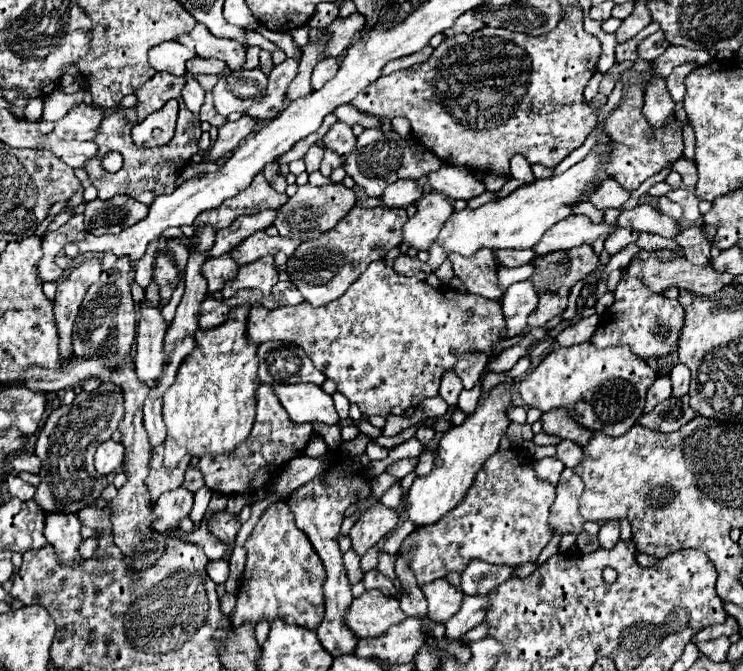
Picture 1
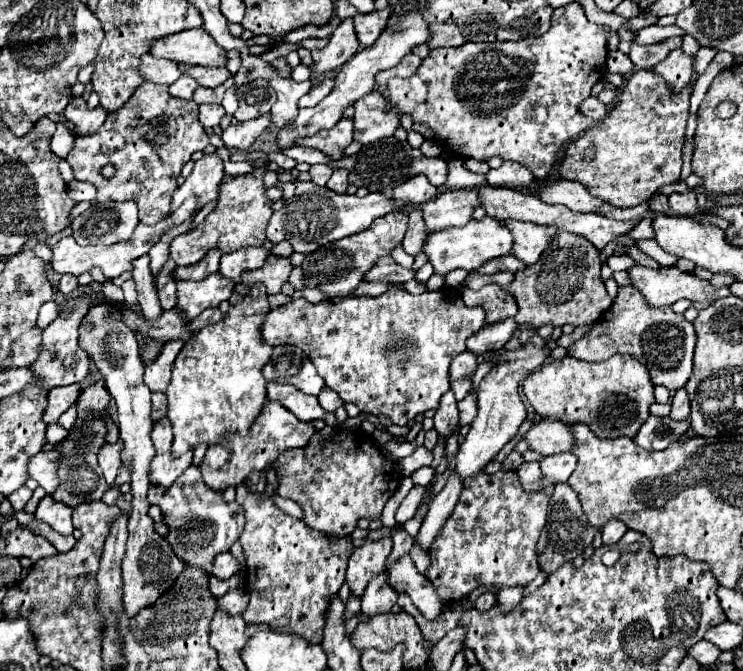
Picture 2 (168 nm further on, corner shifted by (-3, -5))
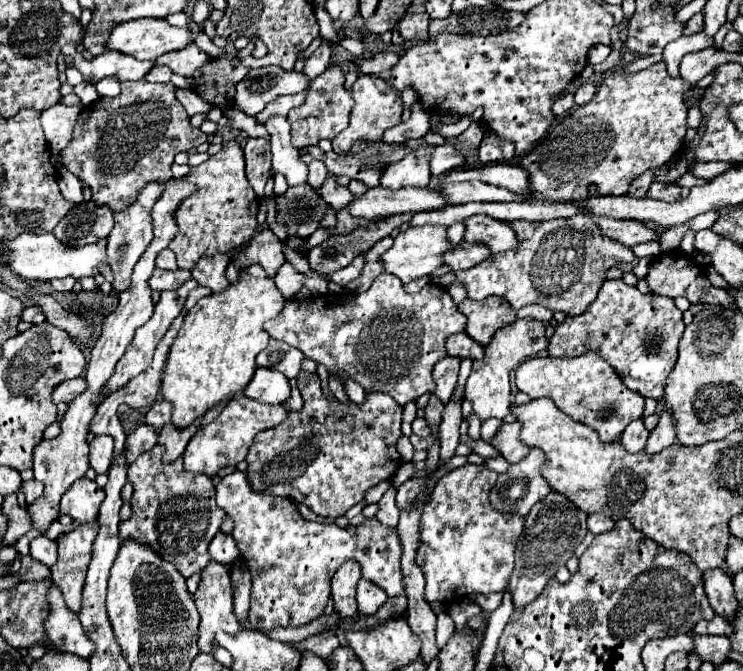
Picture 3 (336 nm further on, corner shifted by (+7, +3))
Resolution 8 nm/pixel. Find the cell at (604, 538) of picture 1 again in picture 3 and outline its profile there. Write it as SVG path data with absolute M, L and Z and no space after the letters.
M590 514L588 516L588 530L592 534L608 532L608 530L612 530L612 526L614 526L614 522L608 516L604 516L604 514Z

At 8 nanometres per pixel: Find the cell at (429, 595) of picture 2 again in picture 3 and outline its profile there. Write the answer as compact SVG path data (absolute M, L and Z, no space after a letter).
M240 470L224 476L222 482L216 486L216 502L234 520L232 536L236 540L240 556L246 560L252 574L252 598L250 598L248 620L262 630L272 630L278 626L284 628L304 626L314 618L318 618L328 604L330 578L346 560L356 560L362 568L362 576L380 586L388 596L404 594L402 568L400 568L402 544L398 538L398 530L382 526L376 518L366 518L360 526L348 526L348 528L304 520L290 498L278 498L254 492L248 486L246 474Z

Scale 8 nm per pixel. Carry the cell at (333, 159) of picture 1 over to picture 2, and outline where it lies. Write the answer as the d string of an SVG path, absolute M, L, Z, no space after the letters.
M334 170L332 172L332 176L330 176L330 180L328 180L328 184L326 184L330 190L334 190L334 192L346 192L346 188L348 188L348 172L346 170Z

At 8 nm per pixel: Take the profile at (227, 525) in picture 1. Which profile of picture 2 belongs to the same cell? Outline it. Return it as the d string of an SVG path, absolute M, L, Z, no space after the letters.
M194 464L186 468L184 474L170 488L150 486L148 502L160 506L166 516L166 524L170 528L170 534L166 540L170 542L174 554L186 564L200 566L208 574L212 572L214 558L230 550L230 546L240 538L246 524L244 508L236 502L230 502L230 504L224 502L222 492L210 490L202 480L200 468Z

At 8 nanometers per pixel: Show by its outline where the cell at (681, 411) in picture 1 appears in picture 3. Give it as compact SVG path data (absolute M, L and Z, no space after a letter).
M634 420L634 422L630 422L630 426L626 426L626 430L622 432L620 444L622 444L630 454L636 454L636 452L640 452L640 450L646 446L648 436L650 436L650 432L644 428L644 422L642 422L642 420Z

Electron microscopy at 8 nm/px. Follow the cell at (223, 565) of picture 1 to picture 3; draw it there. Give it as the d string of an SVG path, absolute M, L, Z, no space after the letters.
M218 532L214 536L214 540L210 542L210 556L212 556L212 560L230 566L238 558L238 548L236 548L234 538L230 534Z

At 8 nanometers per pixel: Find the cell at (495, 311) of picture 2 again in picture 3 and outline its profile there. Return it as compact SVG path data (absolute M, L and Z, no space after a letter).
M488 296L482 302L466 298L458 310L468 318L466 334L470 338L476 338L476 342L482 346L488 346L494 332L514 322L516 318L516 310L512 310L510 304L500 296Z

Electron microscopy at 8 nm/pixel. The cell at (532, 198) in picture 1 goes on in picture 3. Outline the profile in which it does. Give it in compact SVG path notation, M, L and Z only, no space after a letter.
M420 226L420 228L408 228L404 232L400 232L394 238L394 246L390 250L386 250L380 256L380 262L384 266L384 272L390 272L394 276L398 276L404 284L408 284L410 280L428 276L432 270L436 270L438 266L442 266L442 254L448 252L452 246L446 240L446 226Z

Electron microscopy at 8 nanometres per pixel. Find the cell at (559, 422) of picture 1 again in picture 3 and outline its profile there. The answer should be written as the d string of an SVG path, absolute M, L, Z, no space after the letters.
M512 422L512 424L502 424L498 428L498 434L492 438L492 446L500 452L500 456L504 456L510 464L514 462L520 462L522 456L528 454L530 448L526 448L520 440L518 440L518 434L520 434L520 424L518 422Z

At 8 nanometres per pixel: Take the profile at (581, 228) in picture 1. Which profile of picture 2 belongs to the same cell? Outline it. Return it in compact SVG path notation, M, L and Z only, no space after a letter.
M508 220L508 228L514 234L514 256L526 264L534 264L558 232L556 226L536 226L534 222L516 220Z

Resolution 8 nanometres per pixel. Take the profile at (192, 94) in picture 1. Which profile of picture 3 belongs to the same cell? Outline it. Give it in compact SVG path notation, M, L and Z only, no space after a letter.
M154 64L150 74L146 74L146 82L170 82L170 76L172 76L172 70L166 68L166 66L158 66Z

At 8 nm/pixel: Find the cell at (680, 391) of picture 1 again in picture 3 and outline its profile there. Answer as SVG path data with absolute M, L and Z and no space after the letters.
M662 412L662 416L660 416L660 424L658 424L656 430L650 434L644 452L646 452L646 454L658 454L660 450L668 448L668 446L674 444L674 442L676 442L674 420L672 420L670 412Z

